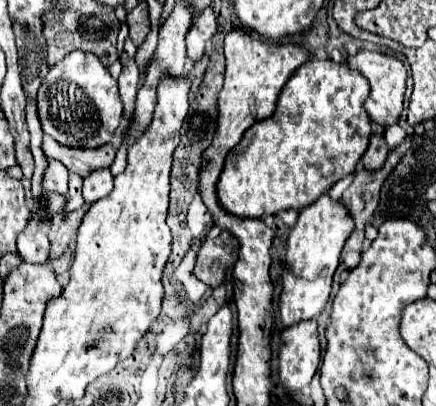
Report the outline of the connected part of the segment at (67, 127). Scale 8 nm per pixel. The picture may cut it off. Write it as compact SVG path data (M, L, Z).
M83 51L65 55L65 59L49 69L39 87L37 107L43 131L61 145L79 149L95 149L111 143L123 115L117 81L95 55Z

